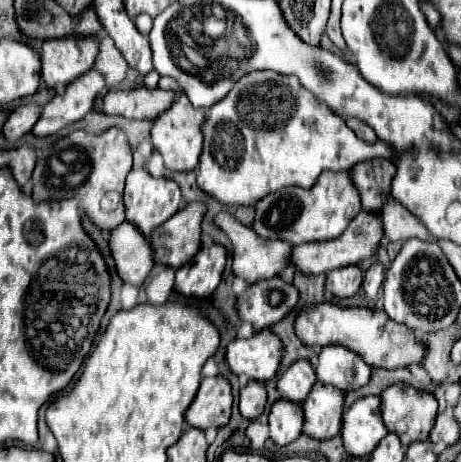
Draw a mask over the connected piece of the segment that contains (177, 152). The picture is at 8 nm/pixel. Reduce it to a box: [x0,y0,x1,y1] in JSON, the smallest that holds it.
[151,76,205,172]

